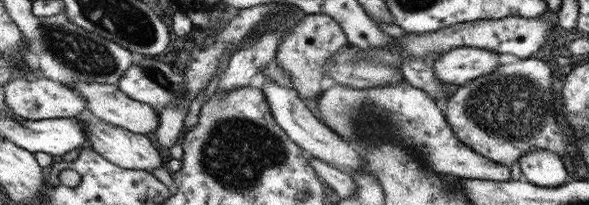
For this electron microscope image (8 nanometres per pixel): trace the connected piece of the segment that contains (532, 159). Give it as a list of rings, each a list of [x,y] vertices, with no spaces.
[[[531,149],[519,159],[523,179],[542,187],[563,185],[570,178],[560,158],[549,149]]]

